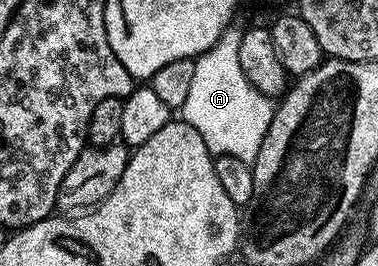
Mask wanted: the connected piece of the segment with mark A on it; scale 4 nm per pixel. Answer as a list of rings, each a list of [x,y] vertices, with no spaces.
[[[230,24],[220,35],[219,41],[197,57],[189,94],[181,108],[182,120],[201,137],[213,156],[237,157],[252,164],[258,156],[259,146],[273,120],[275,103],[247,81],[242,66],[239,65],[239,41],[242,28]]]

